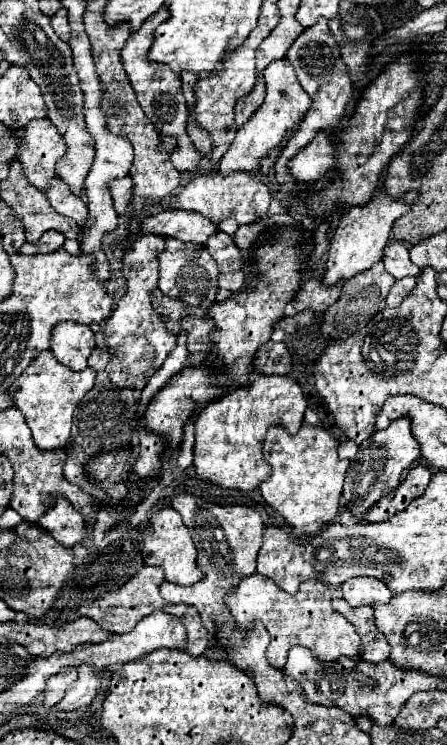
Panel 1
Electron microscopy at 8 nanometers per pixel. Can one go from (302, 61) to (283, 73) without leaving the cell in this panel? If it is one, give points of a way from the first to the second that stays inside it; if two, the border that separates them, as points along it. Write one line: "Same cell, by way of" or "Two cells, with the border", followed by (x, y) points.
Two cells, with the border (285, 57), (293, 65), (303, 90), (311, 98), (310, 110), (305, 114), (301, 123)

